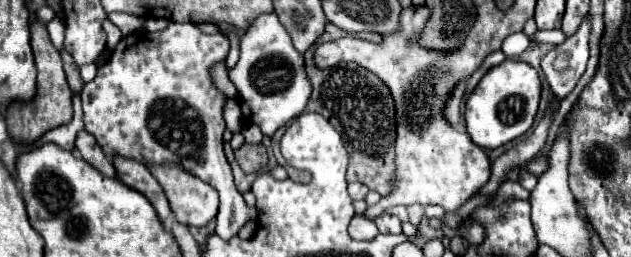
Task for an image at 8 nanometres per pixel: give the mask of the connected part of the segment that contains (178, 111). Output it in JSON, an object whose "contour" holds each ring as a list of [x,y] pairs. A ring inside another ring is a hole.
{"contour":[[[170,23],[164,31],[156,31],[156,33],[150,33],[150,31],[142,29],[142,31],[132,33],[132,35],[122,37],[122,41],[120,41],[120,43],[116,45],[116,49],[110,53],[108,61],[98,69],[96,77],[94,77],[90,83],[86,83],[84,89],[82,89],[82,93],[80,93],[80,97],[82,97],[82,107],[84,107],[84,125],[86,125],[86,131],[96,137],[98,145],[102,147],[102,151],[104,151],[108,157],[120,155],[120,157],[124,157],[124,159],[134,159],[134,161],[138,161],[138,163],[142,163],[142,165],[170,165],[170,163],[174,165],[174,163],[178,163],[178,165],[182,165],[188,173],[200,177],[202,181],[206,181],[208,185],[212,185],[212,187],[218,191],[218,195],[220,195],[220,215],[216,217],[216,235],[222,237],[224,241],[230,241],[232,237],[236,237],[238,231],[240,231],[240,227],[242,227],[248,219],[256,219],[256,215],[258,215],[256,209],[246,209],[246,203],[242,201],[240,191],[234,187],[232,169],[230,169],[230,163],[228,163],[228,159],[226,159],[226,155],[224,155],[222,133],[224,133],[224,129],[226,129],[226,121],[224,121],[226,95],[216,89],[216,85],[214,85],[214,81],[212,81],[212,67],[214,67],[216,63],[222,63],[222,61],[226,59],[228,49],[230,49],[230,41],[228,41],[222,33],[218,33],[218,35],[206,35],[206,33],[202,33],[194,23]]]}

